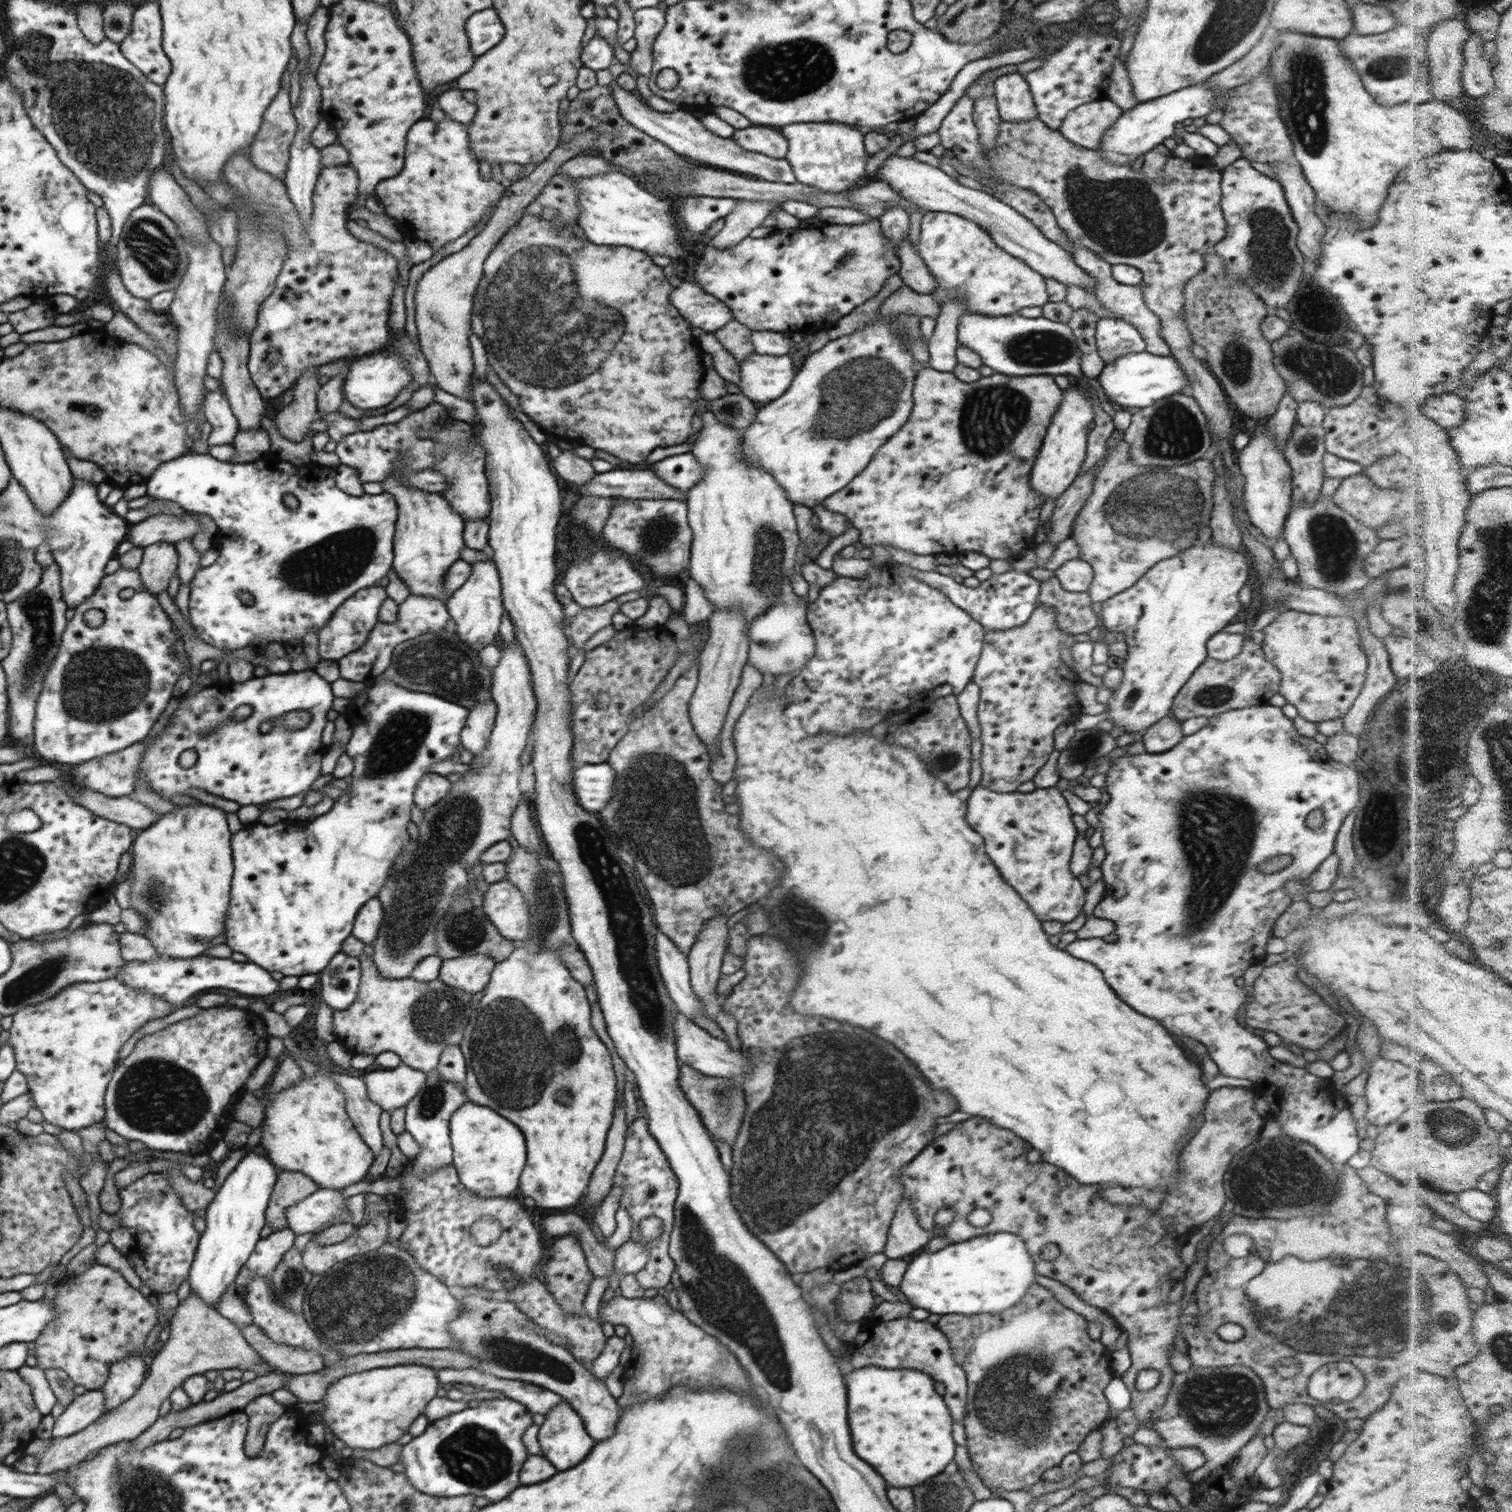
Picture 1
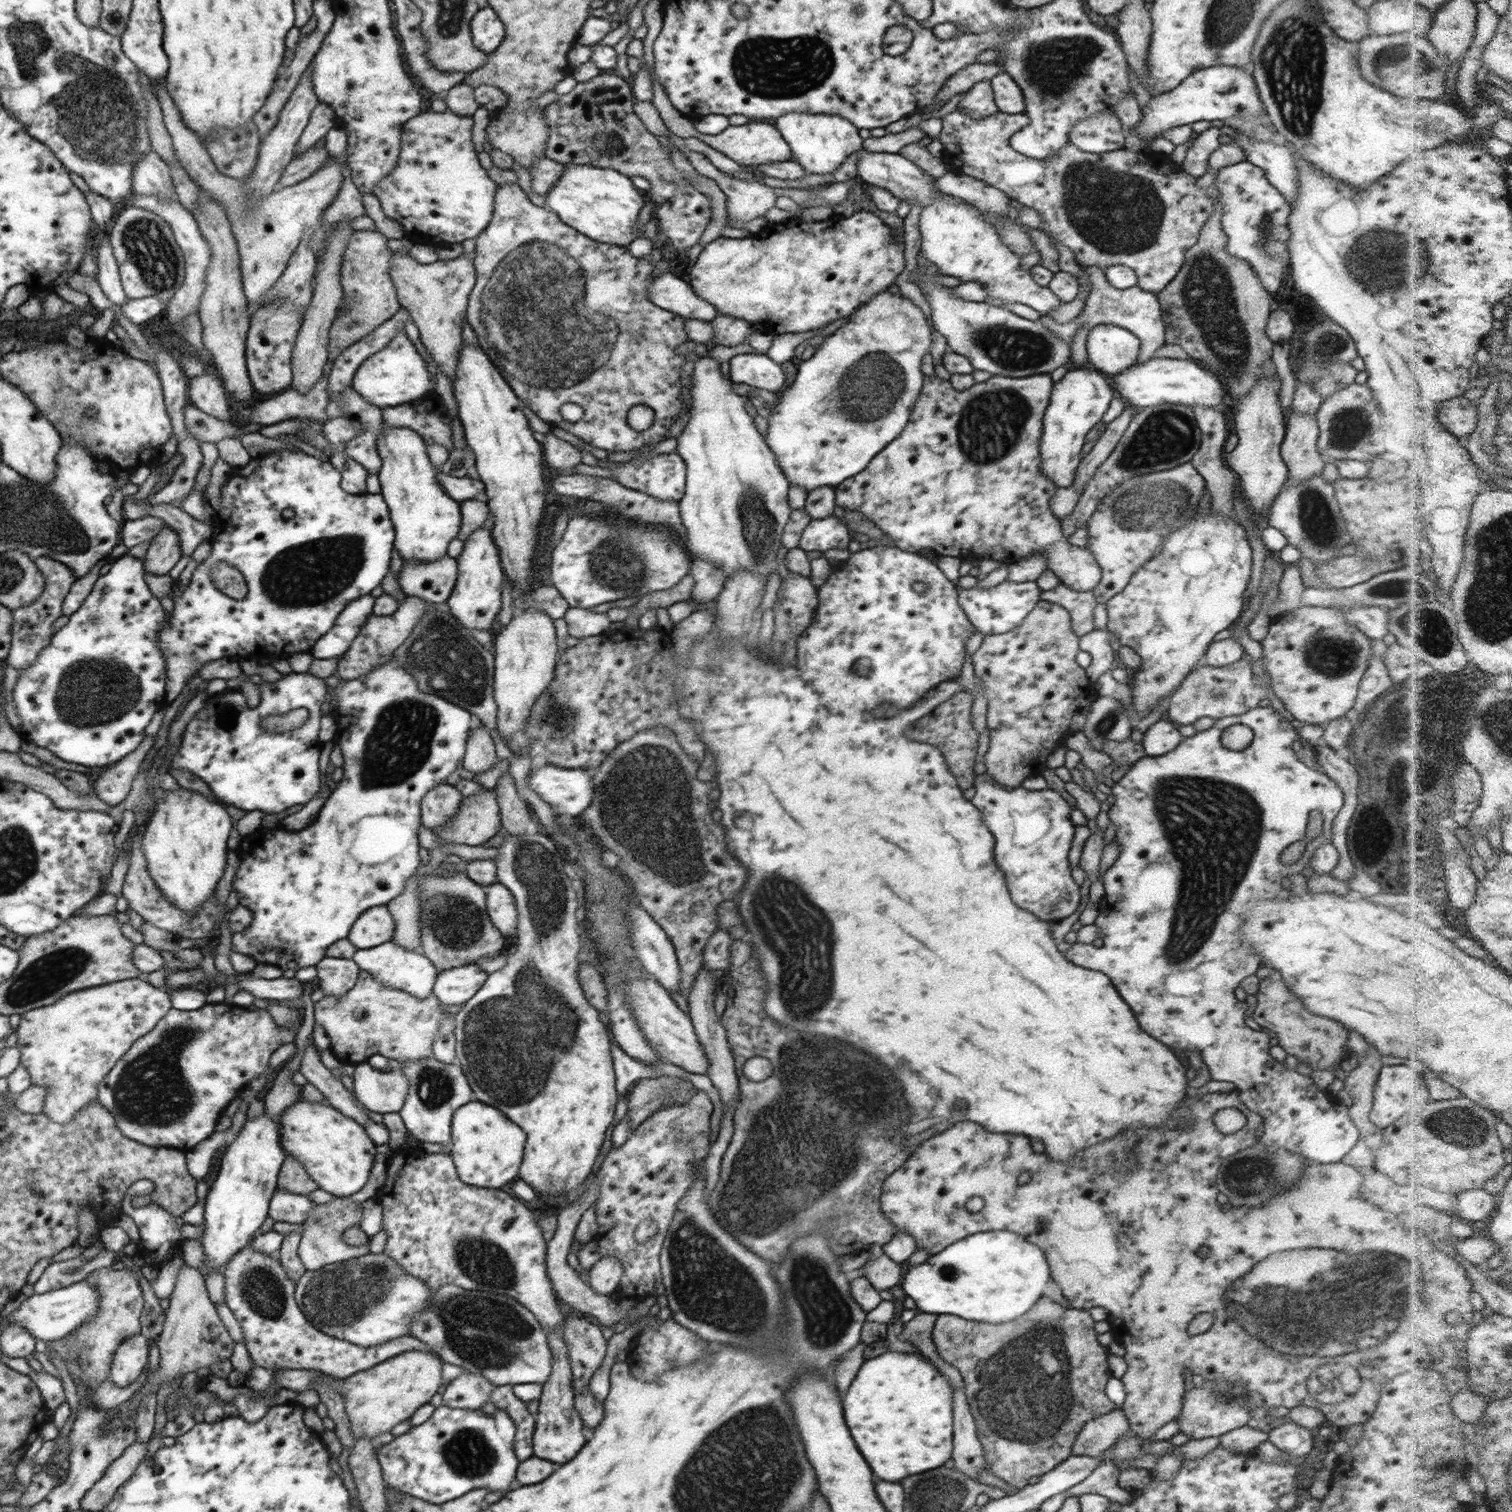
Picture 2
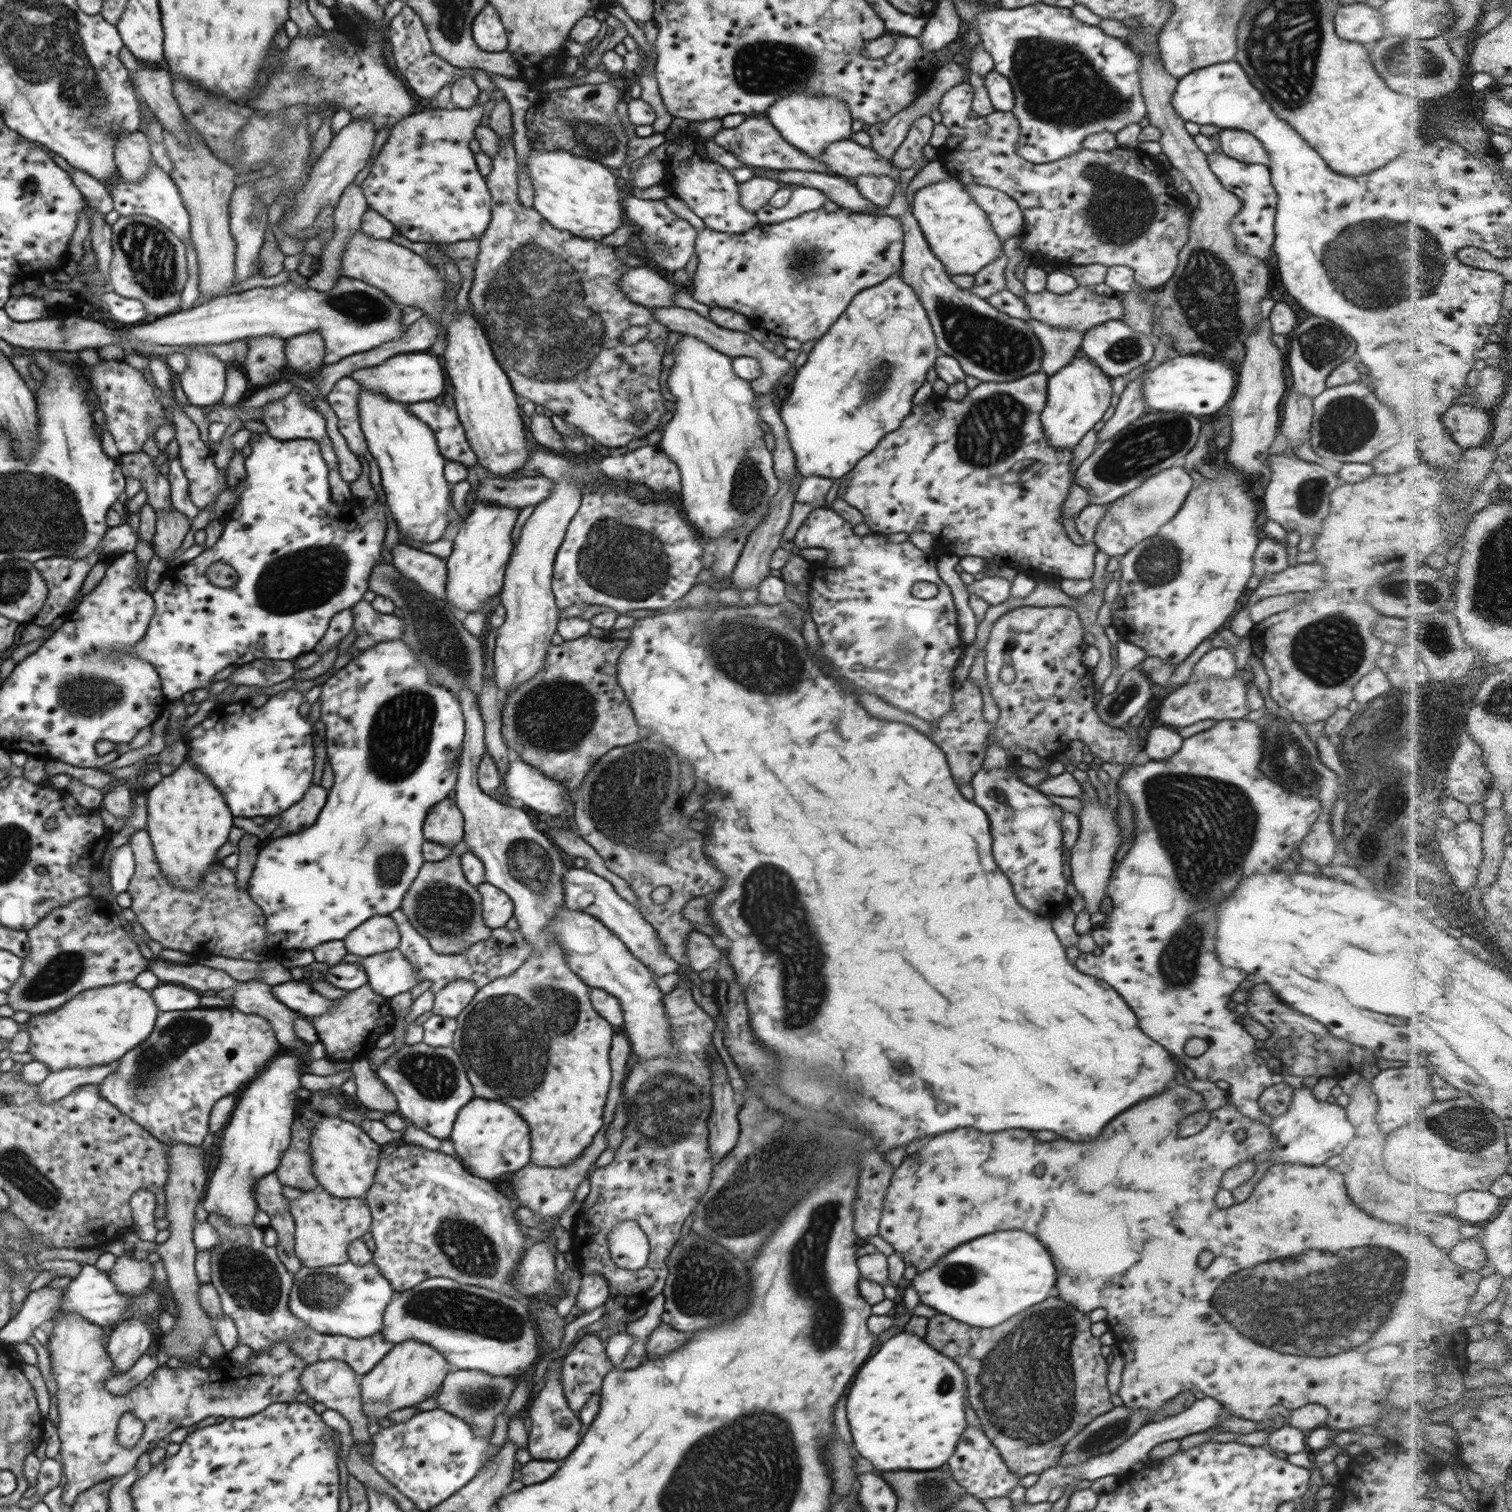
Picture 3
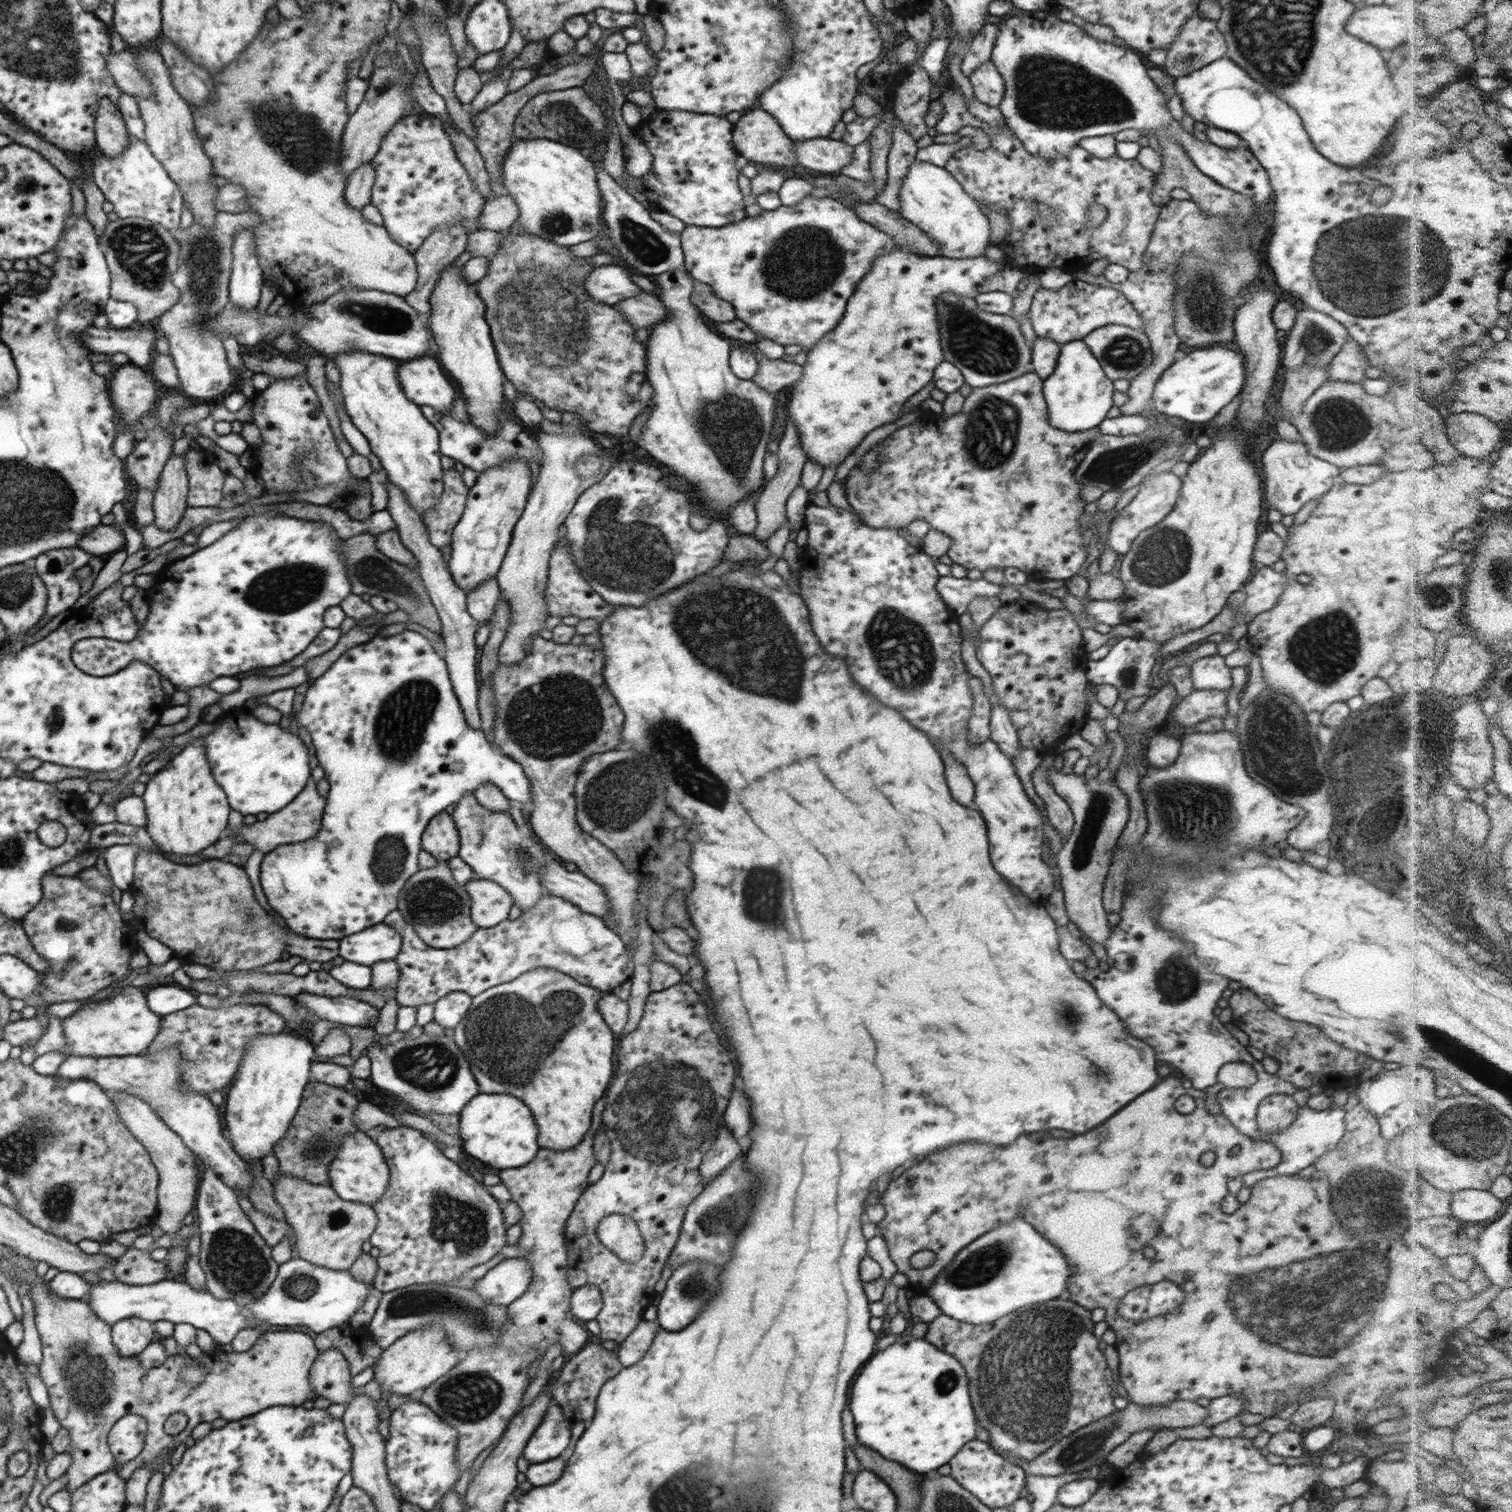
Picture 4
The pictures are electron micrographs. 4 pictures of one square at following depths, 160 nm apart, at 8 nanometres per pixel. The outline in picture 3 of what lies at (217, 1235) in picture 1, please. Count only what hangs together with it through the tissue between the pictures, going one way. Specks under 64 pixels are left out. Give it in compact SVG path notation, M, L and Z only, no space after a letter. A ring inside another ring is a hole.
M283 1047L236 1093L236 1108L224 1127L220 1161L201 1202L206 1212L222 1215L233 1227L254 1225L254 1214L259 1209L255 1201L256 1182L277 1170L284 1152L290 1147L294 1104L300 1099L296 1090L301 1087L303 1072L301 1056Z

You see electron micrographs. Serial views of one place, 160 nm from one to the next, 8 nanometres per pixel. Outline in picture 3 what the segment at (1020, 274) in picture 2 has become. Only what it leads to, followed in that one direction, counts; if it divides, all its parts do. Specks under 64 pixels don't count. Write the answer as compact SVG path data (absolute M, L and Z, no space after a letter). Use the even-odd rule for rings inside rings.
M951 177L924 186L914 194L911 214L917 221L931 251L951 275L975 275L1000 256L1003 242L998 238L986 212L972 200L959 181ZM1105 283L1096 284L1092 288L1079 286L1072 292L1062 295L1046 290L1040 293L1028 293L1024 290L1024 293L1022 293L1022 300L1028 308L1030 318L1039 320L1048 326L1069 328L1084 334L1090 328L1108 320L1121 320L1127 312L1122 299L1124 299L1124 293L1115 292Z

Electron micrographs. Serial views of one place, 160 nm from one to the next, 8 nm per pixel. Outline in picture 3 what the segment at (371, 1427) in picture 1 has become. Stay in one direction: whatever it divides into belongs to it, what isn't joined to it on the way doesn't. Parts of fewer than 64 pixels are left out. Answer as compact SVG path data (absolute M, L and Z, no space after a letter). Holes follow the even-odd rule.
M414 1339L395 1344L368 1374L360 1376L363 1411L372 1422L374 1416L388 1418L388 1414L394 1410L412 1407L441 1388L447 1372L452 1369L444 1355L429 1344Z

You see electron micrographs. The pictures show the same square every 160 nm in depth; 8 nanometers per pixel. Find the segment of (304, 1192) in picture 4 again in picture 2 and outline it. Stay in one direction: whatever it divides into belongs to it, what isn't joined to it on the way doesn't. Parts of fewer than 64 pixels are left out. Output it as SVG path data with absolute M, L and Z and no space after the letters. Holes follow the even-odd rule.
M336 1197L323 1204L315 1204L313 1211L302 1222L304 1231L298 1248L298 1257L307 1271L315 1271L326 1265L344 1262L370 1253L371 1237L361 1247L352 1247L343 1241L343 1234L352 1227L359 1227L363 1215L363 1203L354 1202L350 1197Z

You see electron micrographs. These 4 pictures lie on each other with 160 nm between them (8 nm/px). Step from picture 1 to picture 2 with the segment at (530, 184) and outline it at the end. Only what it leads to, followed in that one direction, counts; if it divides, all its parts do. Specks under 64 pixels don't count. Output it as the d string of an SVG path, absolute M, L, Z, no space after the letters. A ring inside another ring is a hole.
M396 251L390 261L389 273L394 280L397 299L409 311L414 324L419 328L420 340L430 352L436 365L454 380L459 363L462 343L462 319L467 316L470 294L476 286L476 271L473 263L475 251L469 256L420 264L404 251Z

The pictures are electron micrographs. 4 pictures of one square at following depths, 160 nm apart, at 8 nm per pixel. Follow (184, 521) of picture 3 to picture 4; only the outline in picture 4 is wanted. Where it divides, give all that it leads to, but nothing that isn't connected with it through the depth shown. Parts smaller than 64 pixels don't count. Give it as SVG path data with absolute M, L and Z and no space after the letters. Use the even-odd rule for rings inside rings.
M185 454L171 455L163 466L155 495L153 509L156 530L163 534L173 534L187 507L189 478Z

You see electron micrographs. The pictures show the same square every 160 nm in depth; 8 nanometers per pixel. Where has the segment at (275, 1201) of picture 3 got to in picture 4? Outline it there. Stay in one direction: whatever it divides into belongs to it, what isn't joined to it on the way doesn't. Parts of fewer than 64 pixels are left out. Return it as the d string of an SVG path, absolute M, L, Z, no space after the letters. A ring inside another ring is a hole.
M174 1045L149 1055L109 1056L94 1058L89 1056L72 1055L66 1057L59 1066L56 1077L62 1081L88 1079L96 1081L105 1090L127 1090L140 1093L150 1107L160 1111L159 1118L176 1132L182 1143L192 1150L194 1155L220 1177L236 1194L245 1193L248 1198L252 1190L254 1175L248 1163L234 1152L230 1141L223 1136L224 1123L222 1111L214 1105L207 1096L189 1091L181 1079L181 1054Z

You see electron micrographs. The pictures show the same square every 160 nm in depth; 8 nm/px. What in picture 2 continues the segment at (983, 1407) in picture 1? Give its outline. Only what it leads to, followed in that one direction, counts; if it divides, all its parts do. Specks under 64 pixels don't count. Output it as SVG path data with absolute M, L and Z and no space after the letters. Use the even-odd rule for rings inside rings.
M1045 1295L1040 1297L1024 1316L1012 1322L998 1326L986 1326L984 1322L980 1322L980 1336L974 1338L968 1334L970 1328L976 1326L976 1322L961 1319L956 1315L937 1315L931 1337L940 1356L958 1368L963 1376L970 1412L976 1418L977 1437L985 1450L988 1470L1005 1483L1010 1483L1016 1490L1028 1485L1028 1479L1032 1476L1046 1474L1066 1460L1073 1454L1073 1442L1081 1428L1088 1421L1117 1408L1105 1394L1107 1382L1111 1377L1106 1362L1108 1347L1098 1343L1094 1323L1089 1310L1072 1306L1064 1308ZM1068 1340L1076 1344L1068 1346ZM978 1368L980 1372L976 1374Z

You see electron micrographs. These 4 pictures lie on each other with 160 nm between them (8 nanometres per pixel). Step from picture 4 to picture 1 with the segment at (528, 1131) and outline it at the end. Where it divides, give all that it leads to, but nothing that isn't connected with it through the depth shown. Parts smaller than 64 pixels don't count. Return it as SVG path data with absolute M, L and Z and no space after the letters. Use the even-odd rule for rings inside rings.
M469 1100L452 1114L449 1130L453 1165L462 1186L484 1198L509 1197L518 1190L526 1164L526 1142L510 1120Z

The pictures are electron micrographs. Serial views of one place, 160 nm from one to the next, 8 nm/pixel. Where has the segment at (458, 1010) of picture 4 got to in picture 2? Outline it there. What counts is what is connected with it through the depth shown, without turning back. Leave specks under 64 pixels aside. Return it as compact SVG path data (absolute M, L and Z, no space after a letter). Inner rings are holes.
M475 962L439 971L433 993L441 1004L458 1006L479 992L487 976L487 972Z

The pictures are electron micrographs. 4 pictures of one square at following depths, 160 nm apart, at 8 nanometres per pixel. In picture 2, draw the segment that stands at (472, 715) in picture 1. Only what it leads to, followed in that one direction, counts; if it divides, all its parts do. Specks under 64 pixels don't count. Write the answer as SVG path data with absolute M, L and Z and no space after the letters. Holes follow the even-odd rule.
M483 724L469 731L464 759L464 769L471 773L484 773L498 762L494 741Z

